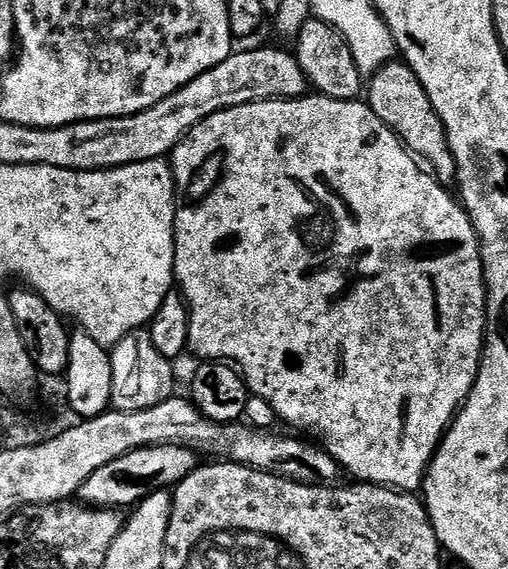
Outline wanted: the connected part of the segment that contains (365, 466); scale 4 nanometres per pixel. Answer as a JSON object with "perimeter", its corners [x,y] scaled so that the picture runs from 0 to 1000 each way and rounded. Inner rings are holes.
{"perimeter":[[[626,165],[591,169],[587,176],[516,176],[482,186],[459,186],[451,193],[435,193],[404,214],[370,232],[356,251],[335,271],[337,302],[344,309],[344,499],[368,540],[376,545],[372,559],[372,594],[368,603],[374,617],[400,626],[407,636],[453,636],[474,656],[478,670],[486,673],[488,691],[496,696],[522,699],[530,714],[537,714],[543,733],[596,759],[606,759],[624,772],[642,794],[667,817],[677,831],[693,830],[701,845],[717,851],[752,851],[789,865],[823,866],[833,854],[833,840],[841,833],[841,821],[864,789],[872,764],[888,750],[898,724],[911,715],[913,703],[931,685],[935,666],[943,656],[943,638],[951,634],[951,608],[959,589],[959,497],[951,487],[951,438],[943,432],[943,413],[927,388],[927,378],[894,343],[880,339],[882,332],[856,315],[854,308],[811,269],[803,267],[793,248],[780,239],[776,228],[758,221],[742,200],[713,174],[665,176]]]}

